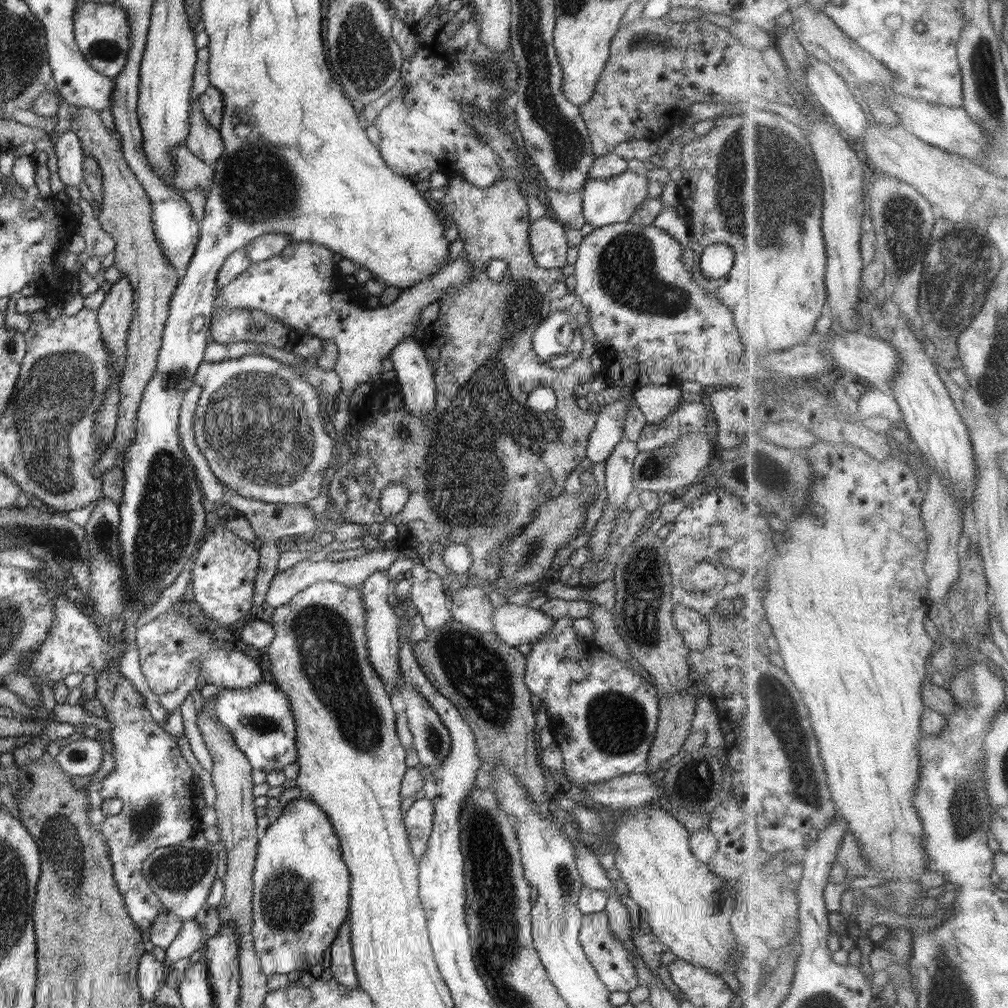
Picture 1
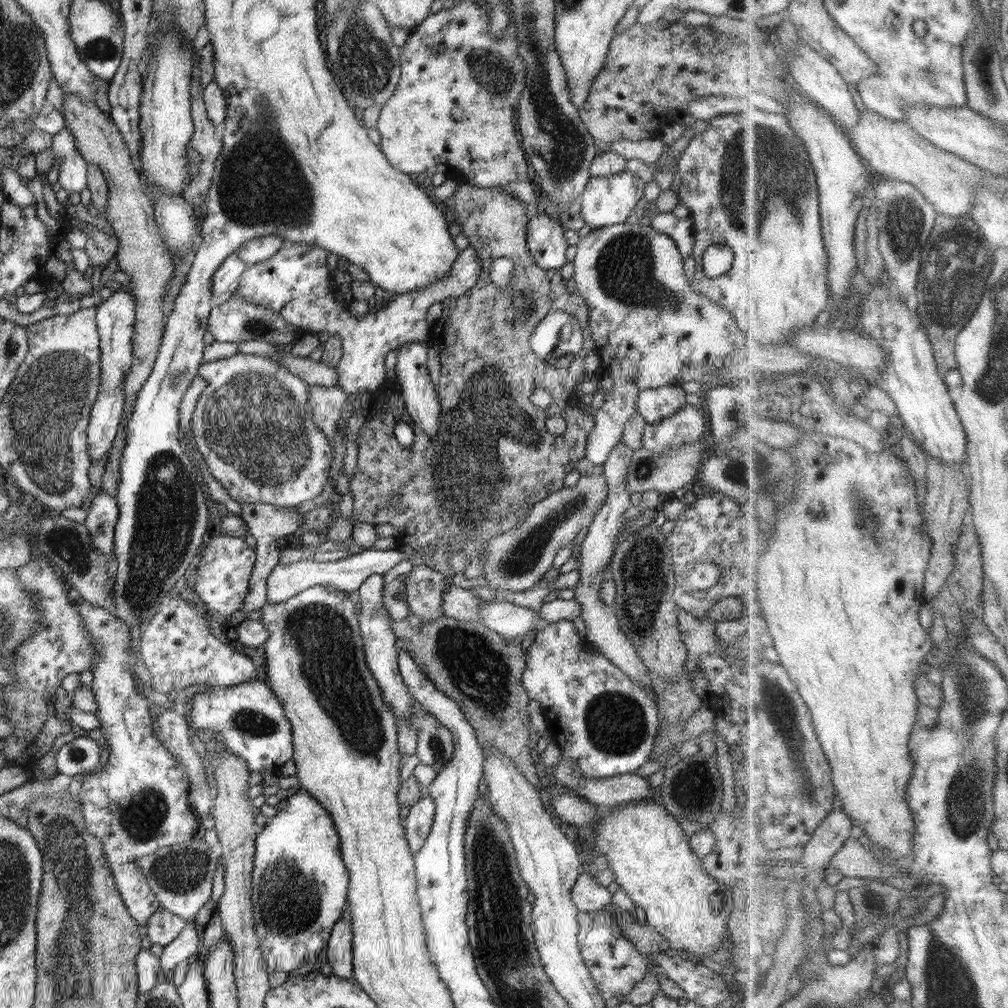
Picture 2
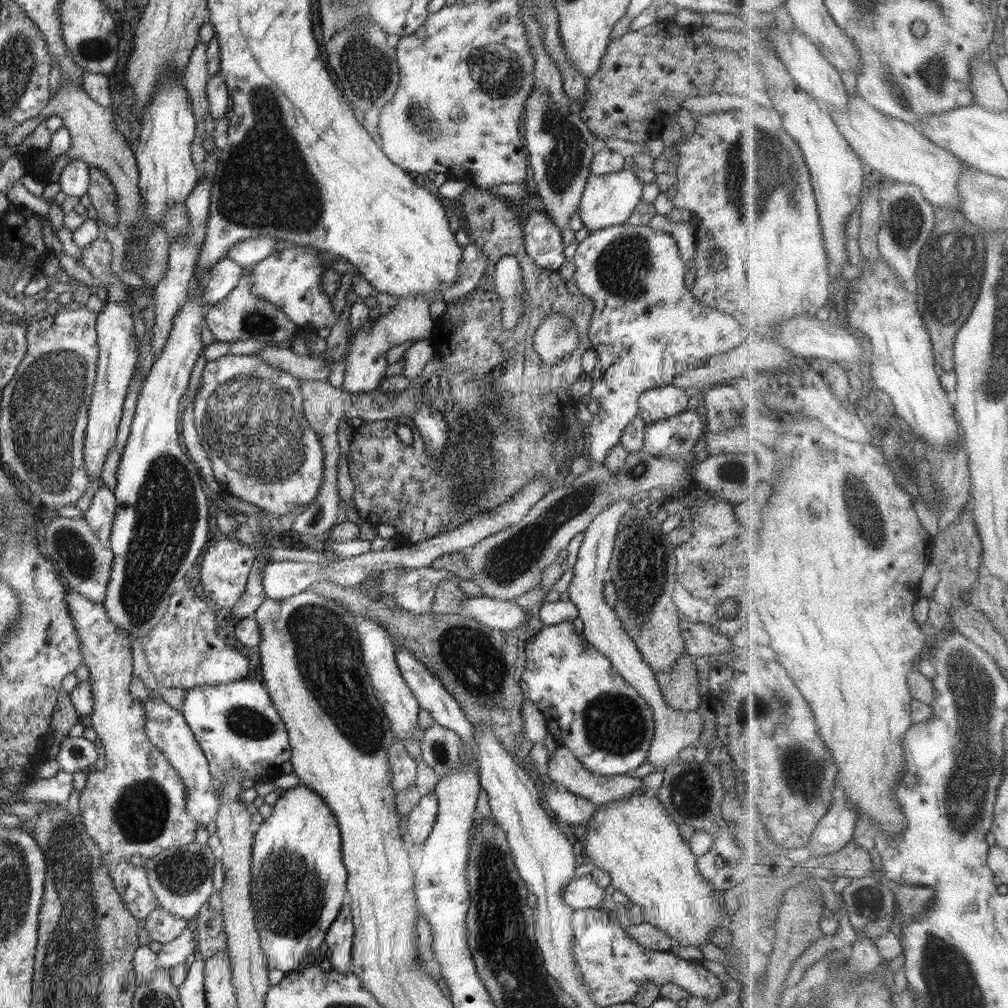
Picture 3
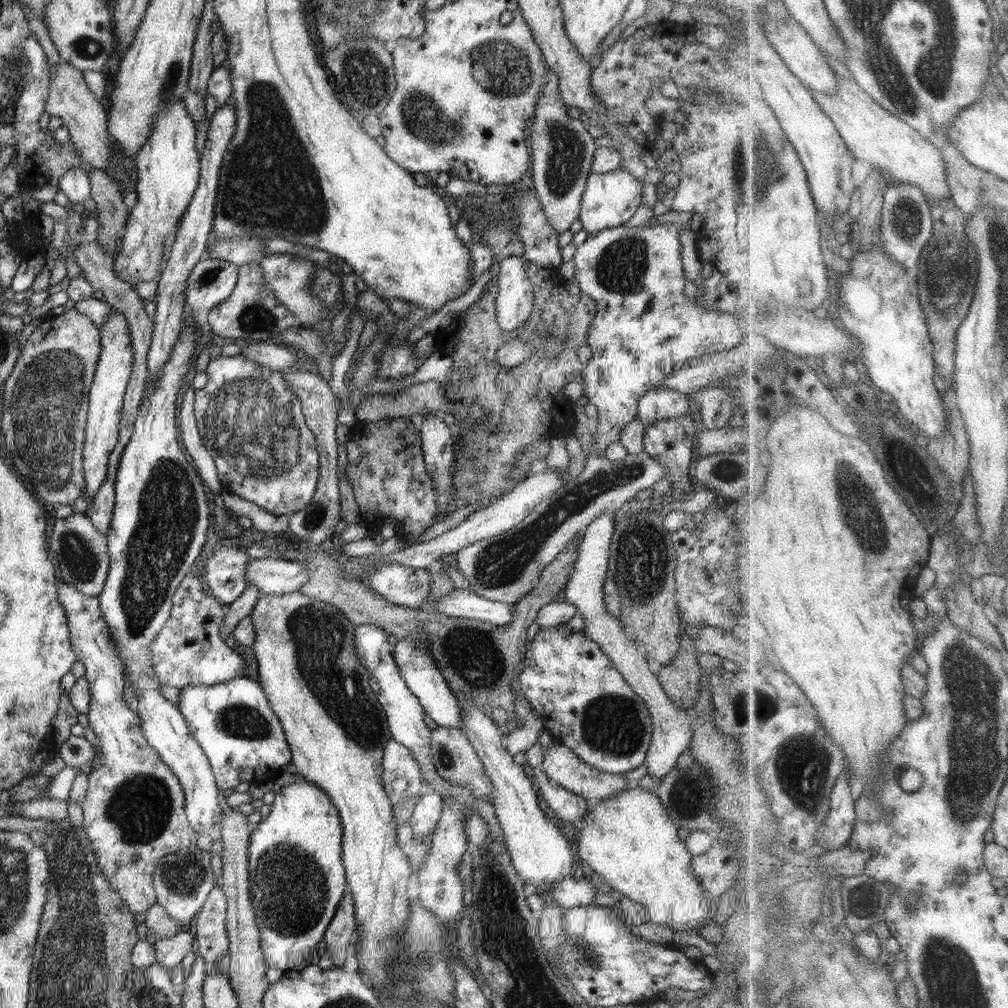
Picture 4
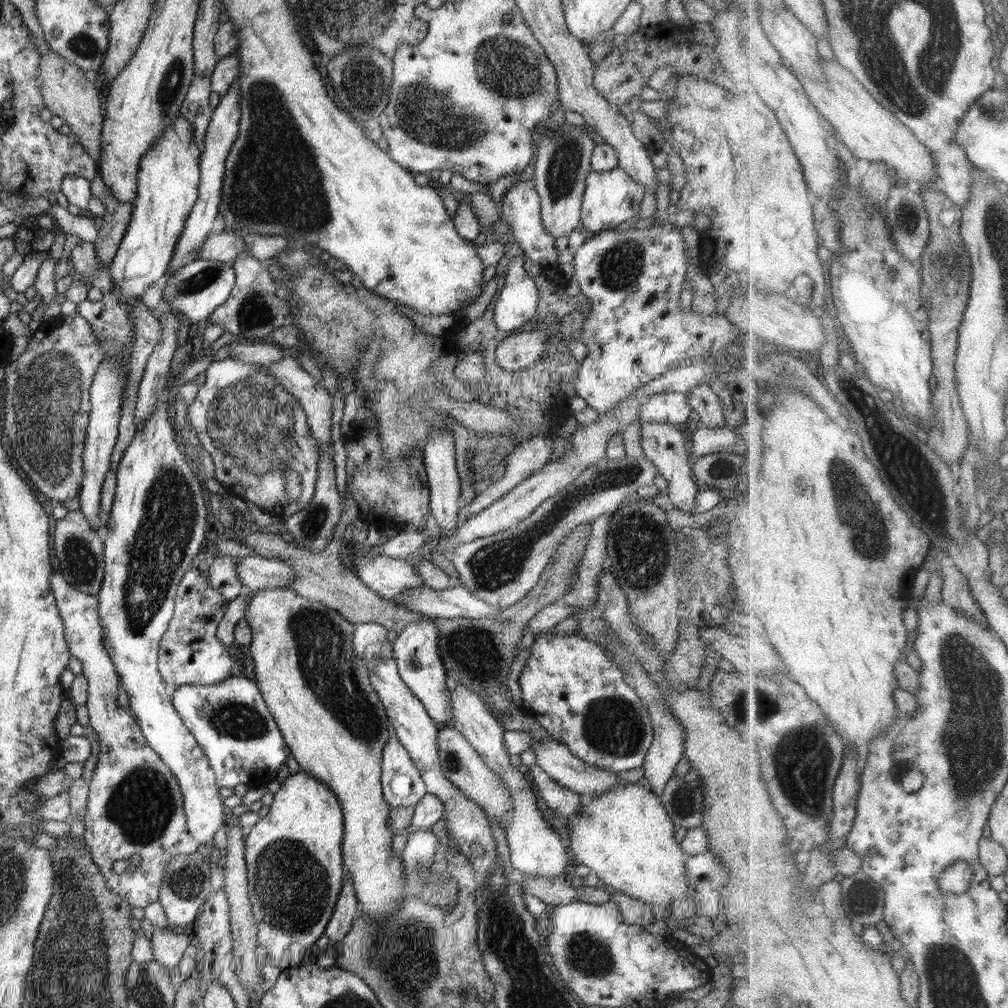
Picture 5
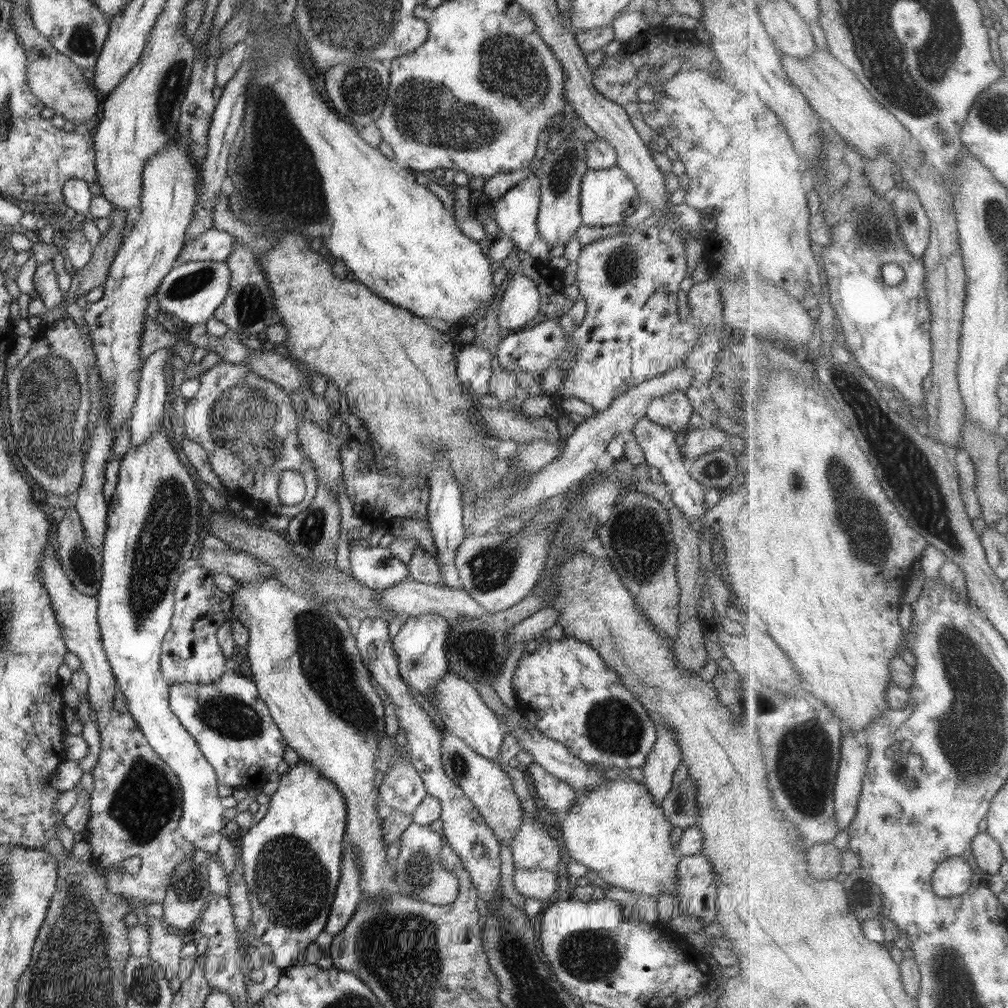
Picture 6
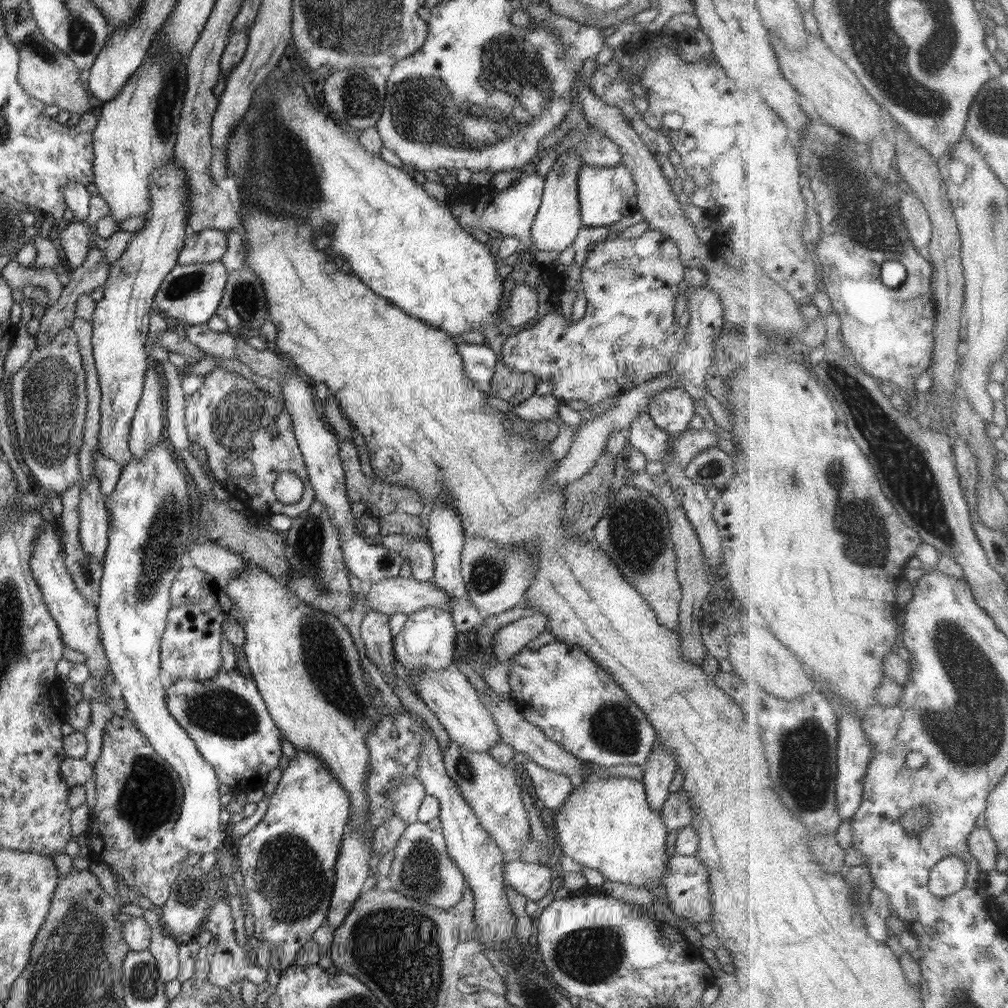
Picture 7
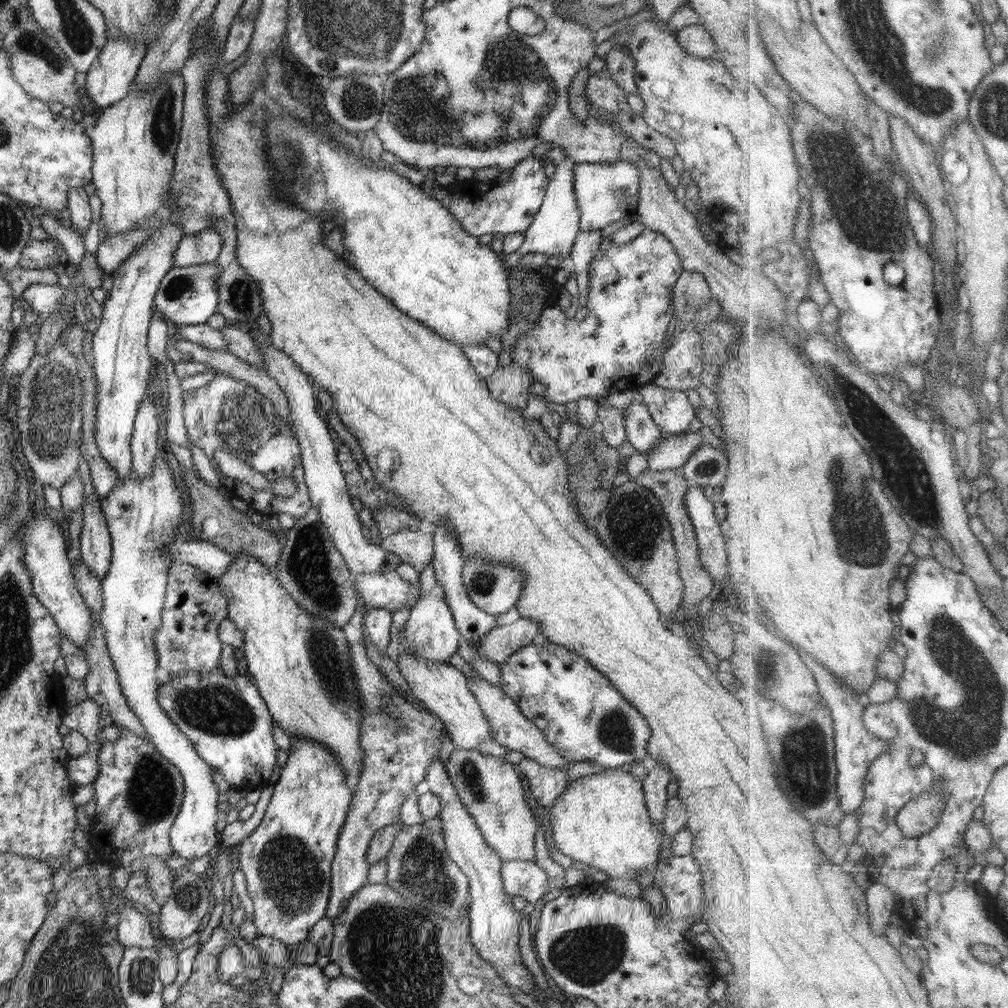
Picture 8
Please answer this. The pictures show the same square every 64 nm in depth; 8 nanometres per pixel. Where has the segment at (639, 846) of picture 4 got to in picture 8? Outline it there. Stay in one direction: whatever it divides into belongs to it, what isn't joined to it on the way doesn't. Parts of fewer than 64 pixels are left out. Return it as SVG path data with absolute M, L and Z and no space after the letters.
M620 768L606 769L605 772L602 771L600 774L592 774L592 776L580 778L577 780L577 782L570 782L569 786L564 790L564 792L560 792L560 794L558 794L556 802L554 802L552 807L550 807L548 811L548 818L550 818L550 824L552 826L552 838L554 838L554 844L556 847L558 847L559 851L563 855L573 859L574 862L584 862L586 866L598 868L598 870L605 872L606 876L609 878L626 878L626 880L638 881L638 876L640 876L640 874L644 874L646 870L654 873L654 866L656 866L660 858L660 845L665 837L663 825L660 824L660 828L657 828L654 821L650 819L650 813L648 813L644 800L643 785L630 773L622 772Z

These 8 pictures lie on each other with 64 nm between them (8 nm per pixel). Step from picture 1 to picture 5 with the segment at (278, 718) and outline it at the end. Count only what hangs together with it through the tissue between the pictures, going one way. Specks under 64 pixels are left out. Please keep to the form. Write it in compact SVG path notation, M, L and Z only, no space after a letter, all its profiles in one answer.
M235 672L226 680L212 685L186 685L172 688L172 705L183 719L188 731L195 737L197 744L208 757L209 766L216 776L217 786L234 788L246 784L250 788L266 786L275 779L282 764L289 756L289 749L281 731L274 721L269 708L258 689L256 681Z

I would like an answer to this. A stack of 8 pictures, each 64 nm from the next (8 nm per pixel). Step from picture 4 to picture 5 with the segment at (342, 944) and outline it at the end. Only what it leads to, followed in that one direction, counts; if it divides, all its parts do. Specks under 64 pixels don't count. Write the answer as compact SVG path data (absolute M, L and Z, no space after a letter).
M346 873L344 876L344 884L340 888L340 894L338 894L338 900L334 904L334 910L330 917L329 923L324 930L330 944L333 948L338 950L338 945L344 936L350 932L352 928L352 922L358 920L362 914L362 904L358 902L356 898L356 890L352 886L352 880Z

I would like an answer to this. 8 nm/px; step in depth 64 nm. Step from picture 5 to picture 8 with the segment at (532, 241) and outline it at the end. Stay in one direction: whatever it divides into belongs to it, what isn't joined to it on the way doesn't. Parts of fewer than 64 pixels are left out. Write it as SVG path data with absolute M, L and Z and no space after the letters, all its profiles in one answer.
M532 156L518 162L511 169L511 177L504 181L496 182L487 179L487 183L482 183L482 178L475 178L469 183L457 183L446 188L438 188L436 192L430 192L428 197L440 201L458 223L462 229L471 236L480 237L485 234L500 233L517 234L526 233L531 226L534 215L540 210L546 187L549 179L544 172L543 158Z

